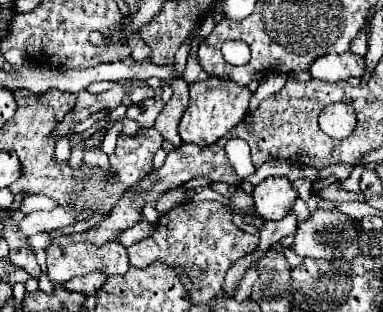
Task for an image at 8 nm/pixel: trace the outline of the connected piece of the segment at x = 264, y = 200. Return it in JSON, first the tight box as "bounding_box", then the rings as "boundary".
{"bounding_box":[254,176,298,220],"boundary":[[[284,176],[266,178],[258,186],[254,186],[254,202],[256,210],[264,220],[282,220],[290,210],[298,192],[292,188],[290,180]]]}

